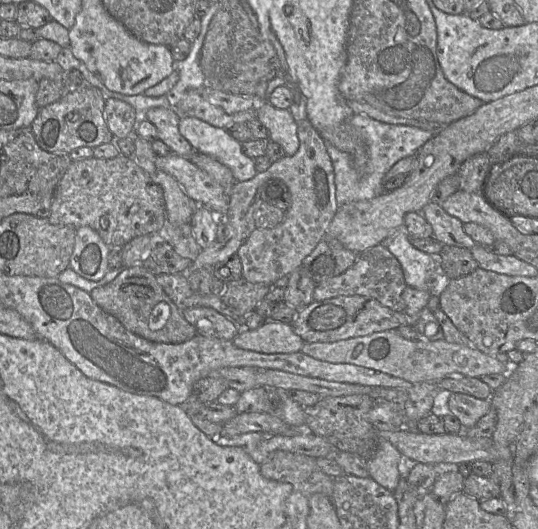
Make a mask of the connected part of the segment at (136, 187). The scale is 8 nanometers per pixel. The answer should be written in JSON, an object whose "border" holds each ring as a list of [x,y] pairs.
{"border":[[[92,157],[71,162],[55,190],[48,220],[75,229],[90,227],[109,247],[122,248],[136,237],[162,235],[166,230],[166,205],[161,187],[132,157]]]}

